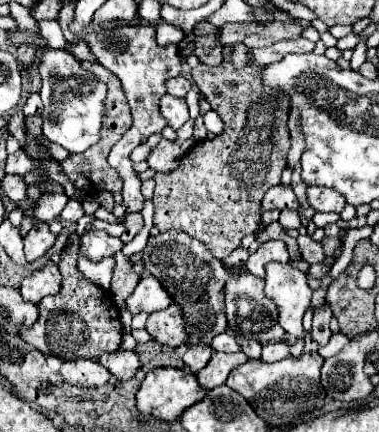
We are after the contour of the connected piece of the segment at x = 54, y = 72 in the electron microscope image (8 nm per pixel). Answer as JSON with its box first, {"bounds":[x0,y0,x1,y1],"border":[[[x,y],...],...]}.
{"bounds":[38,50,106,154],"border":[[[44,50],[40,56],[40,64],[38,64],[38,72],[42,78],[42,88],[40,88],[40,98],[44,104],[42,110],[42,132],[50,142],[60,144],[62,148],[66,148],[72,154],[80,154],[84,150],[88,150],[90,146],[94,146],[100,140],[100,128],[102,128],[102,118],[106,114],[106,84],[100,82],[92,72],[84,70],[82,64],[68,52],[68,50]]]}

